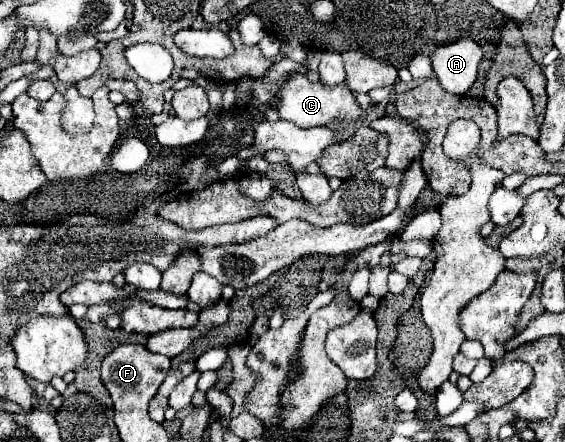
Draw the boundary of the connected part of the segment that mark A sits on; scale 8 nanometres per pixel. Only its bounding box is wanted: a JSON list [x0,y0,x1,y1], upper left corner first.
[431,38,481,96]

